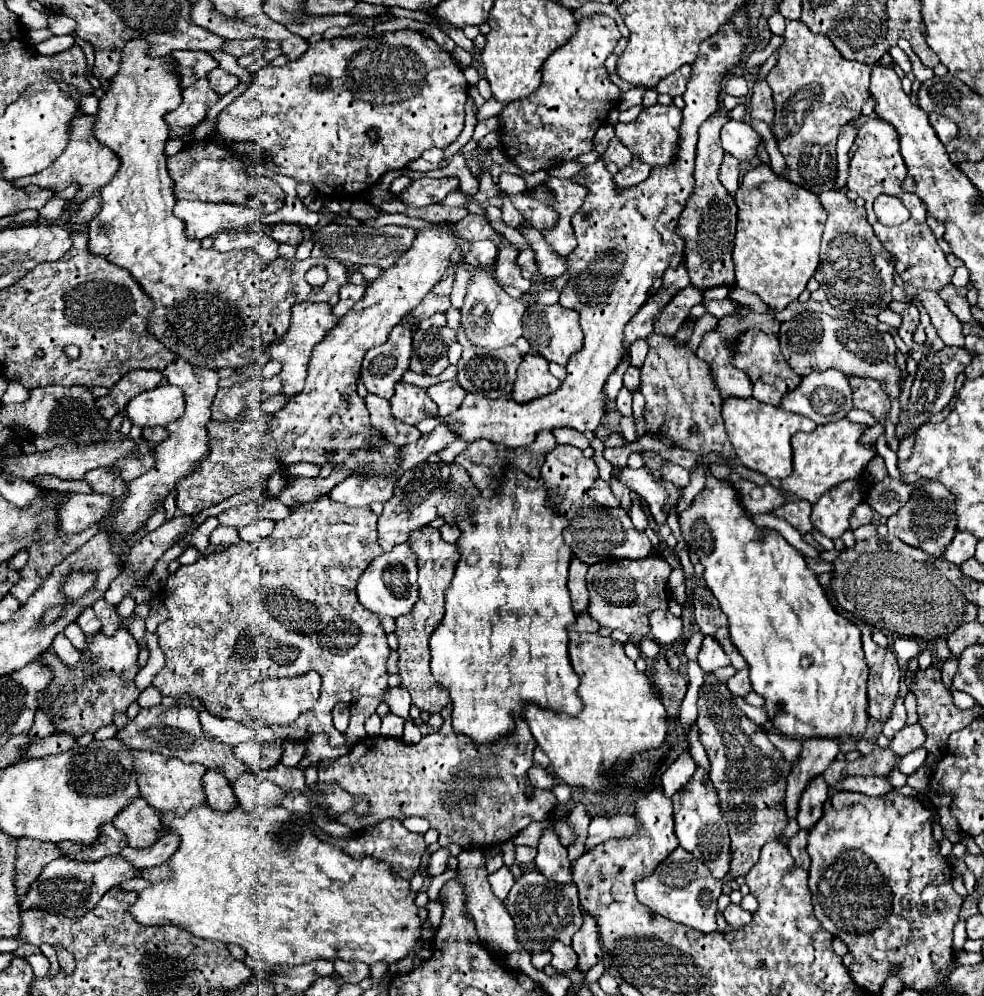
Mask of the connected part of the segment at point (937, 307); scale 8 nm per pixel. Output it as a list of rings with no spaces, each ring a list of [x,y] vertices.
[[[904,284],[904,290],[908,294],[914,294],[914,298],[928,310],[930,314],[930,322],[936,330],[936,334],[942,338],[942,342],[946,346],[964,346],[964,332],[962,332],[962,324],[960,320],[950,312],[950,308],[946,306],[946,302],[930,290],[916,290],[916,286]]]

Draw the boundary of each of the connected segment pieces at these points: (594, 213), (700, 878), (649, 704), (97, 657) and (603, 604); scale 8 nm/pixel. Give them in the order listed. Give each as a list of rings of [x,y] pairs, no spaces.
[[[748,14],[742,30],[738,30],[730,18],[712,38],[700,44],[698,58],[692,62],[690,82],[682,94],[686,106],[682,108],[680,154],[676,154],[672,166],[656,166],[644,182],[624,190],[616,186],[602,158],[584,166],[580,174],[572,178],[576,184],[588,188],[588,194],[580,210],[572,216],[578,246],[566,256],[568,282],[558,302],[580,314],[584,348],[568,360],[568,376],[562,386],[544,398],[520,404],[512,396],[492,400],[482,394],[466,394],[462,406],[448,418],[442,418],[442,422],[456,428],[460,440],[476,442],[484,438],[508,448],[520,448],[532,444],[540,430],[574,428],[586,432],[598,428],[604,414],[604,384],[624,352],[624,326],[640,306],[648,302],[652,282],[662,278],[668,268],[676,268],[684,256],[684,240],[676,234],[676,226],[692,194],[698,128],[706,118],[718,112],[722,78],[742,62],[742,52],[750,42],[750,30]]]
[[[680,846],[664,862],[660,862],[652,876],[636,882],[636,898],[640,904],[648,906],[652,912],[662,914],[668,920],[682,922],[704,934],[716,930],[716,900],[720,894],[722,880],[712,878],[712,874],[708,874],[708,868]]]
[[[570,632],[570,644],[568,644],[570,664],[574,666],[574,672],[580,676],[578,696],[584,702],[584,708],[576,716],[558,714],[552,710],[536,710],[536,706],[528,706],[528,714],[524,714],[530,732],[534,732],[534,738],[538,746],[548,754],[554,772],[570,786],[584,786],[592,790],[606,790],[608,796],[612,796],[612,786],[606,778],[606,770],[618,768],[618,772],[624,770],[626,762],[634,752],[658,748],[666,734],[668,734],[668,718],[662,702],[654,694],[654,688],[650,684],[650,678],[644,672],[636,670],[634,660],[630,660],[624,654],[624,644],[618,640],[612,640],[610,636],[600,634],[580,634]]]
[[[120,628],[116,630],[114,636],[104,636],[98,632],[94,636],[86,636],[86,648],[82,650],[82,656],[80,656],[80,662],[78,666],[70,668],[66,666],[54,652],[54,648],[46,650],[38,662],[44,662],[50,670],[52,670],[52,682],[48,686],[48,690],[44,690],[44,694],[40,694],[38,698],[38,708],[40,710],[52,710],[52,712],[46,712],[46,716],[50,718],[50,722],[54,724],[54,732],[64,732],[64,734],[70,734],[74,738],[80,738],[82,734],[86,732],[96,732],[98,728],[106,726],[106,724],[112,724],[112,718],[114,714],[120,714],[120,712],[126,712],[126,708],[138,700],[140,696],[140,690],[136,688],[134,684],[134,678],[138,674],[138,644],[136,640],[130,636],[130,632],[126,628]]]
[[[648,556],[642,560],[614,560],[596,562],[588,568],[588,592],[590,606],[588,612],[600,626],[610,630],[622,630],[628,636],[646,636],[648,630],[648,612],[667,609],[668,576],[672,568],[660,556]]]

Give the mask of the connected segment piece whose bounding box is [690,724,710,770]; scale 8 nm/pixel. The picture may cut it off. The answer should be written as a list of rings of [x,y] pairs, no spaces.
[[[696,724],[692,726],[692,744],[690,744],[690,752],[692,752],[692,760],[694,760],[698,766],[702,766],[704,770],[710,768],[710,762],[708,762],[708,758],[706,758],[706,754],[704,754],[704,748],[700,746],[700,740],[698,740],[698,726],[696,726]]]

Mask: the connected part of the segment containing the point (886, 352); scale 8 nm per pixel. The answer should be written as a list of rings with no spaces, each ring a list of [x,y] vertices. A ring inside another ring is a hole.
[[[800,312],[798,316],[782,322],[780,350],[792,370],[800,376],[808,376],[820,370],[840,370],[846,376],[876,378],[884,382],[888,398],[896,404],[900,398],[902,370],[896,364],[896,342],[890,332],[876,326],[868,326],[856,318],[834,318],[822,312]]]

